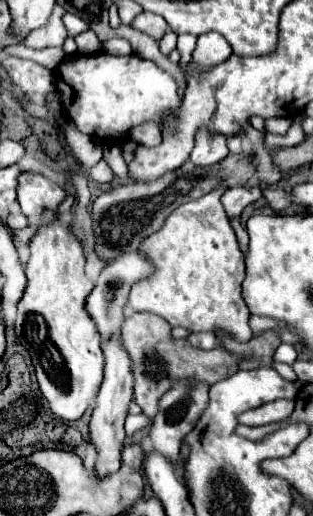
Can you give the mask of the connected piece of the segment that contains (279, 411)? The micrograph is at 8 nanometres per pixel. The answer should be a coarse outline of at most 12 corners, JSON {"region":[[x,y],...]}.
{"region":[[279,399],[239,417],[243,425],[265,425],[287,419],[293,399]]}

